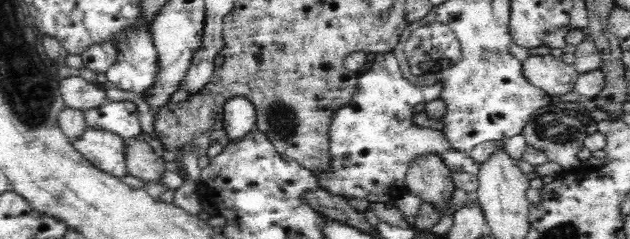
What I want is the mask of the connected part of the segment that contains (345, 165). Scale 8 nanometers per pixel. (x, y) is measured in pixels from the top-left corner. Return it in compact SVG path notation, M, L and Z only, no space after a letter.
M394 51L376 54L369 68L359 72L357 78L357 89L350 103L337 109L331 121L327 169L312 170L312 175L319 182L319 186L343 199L359 198L373 203L392 205L396 199L407 192L404 181L411 161L415 161L415 157L419 157L420 154L427 153L434 153L441 157L451 171L464 171L478 175L481 164L475 162L469 152L460 152L451 147L447 139L444 139L443 132L413 124L413 107L422 101L439 99L443 89L442 82L434 85L427 84L426 87L419 87L409 82L402 74Z

